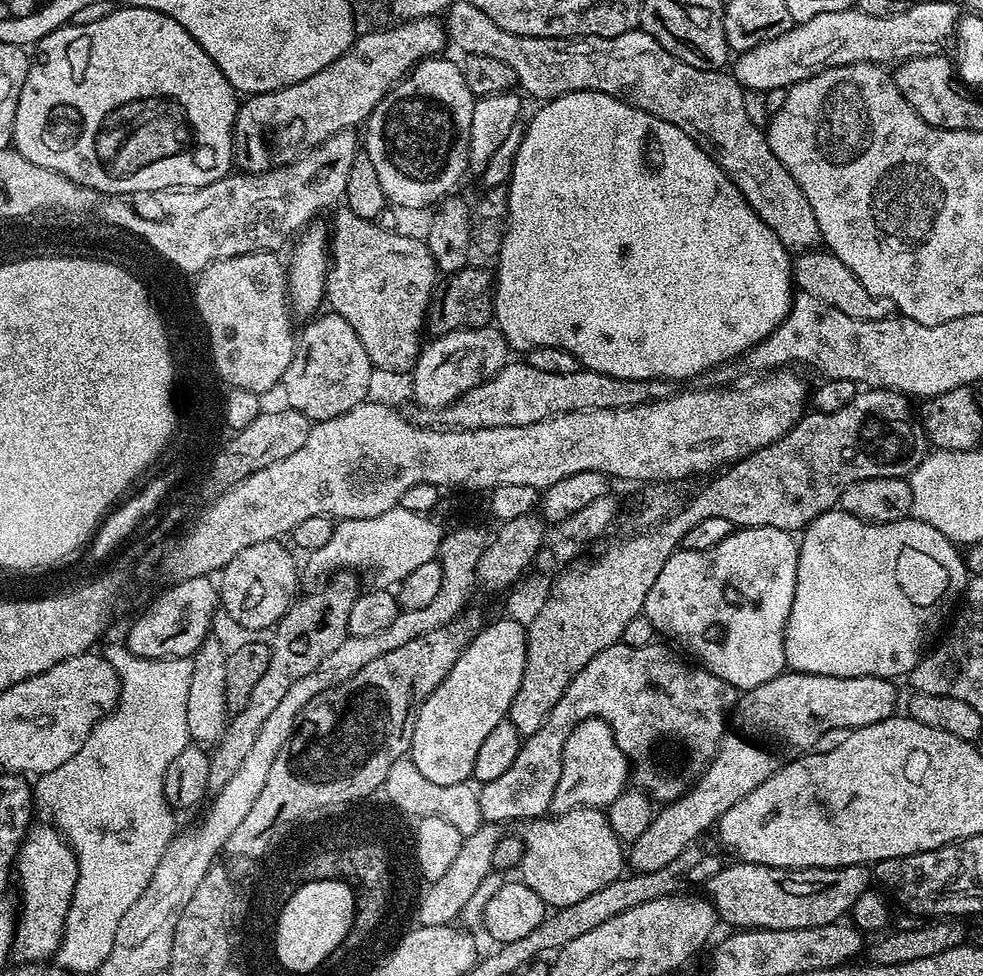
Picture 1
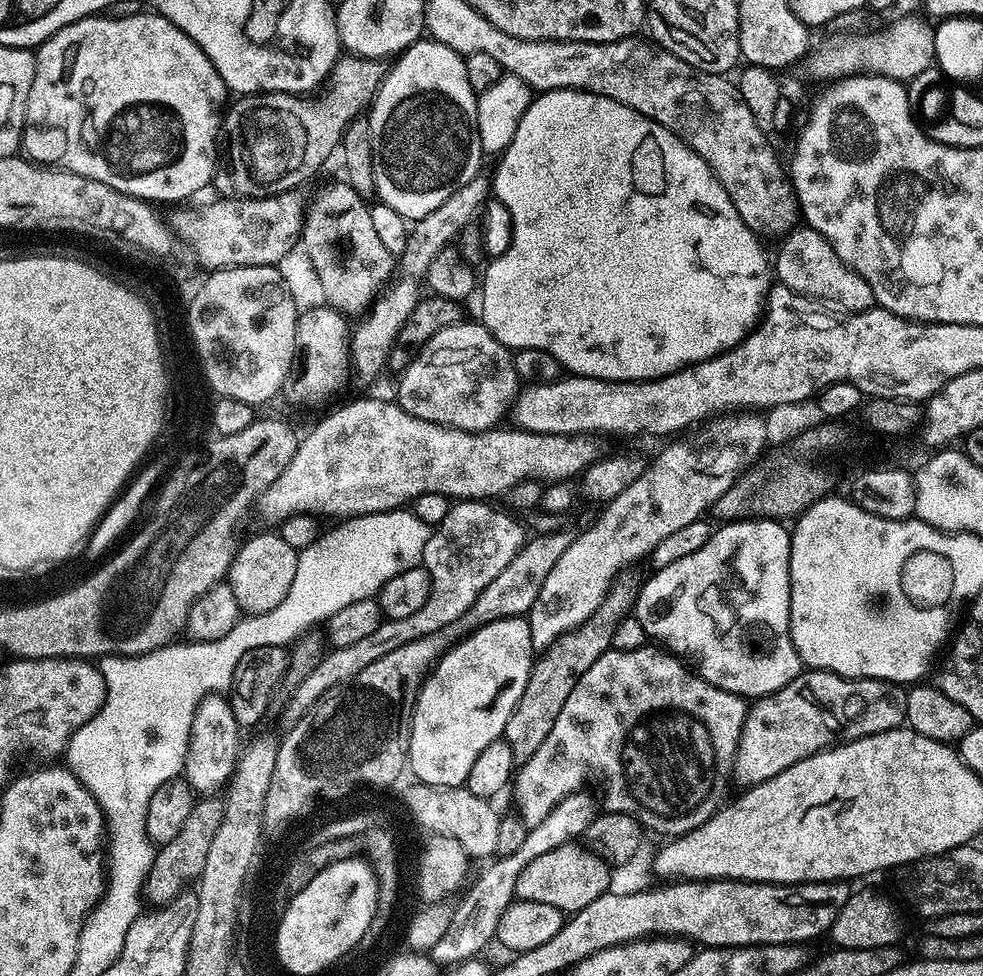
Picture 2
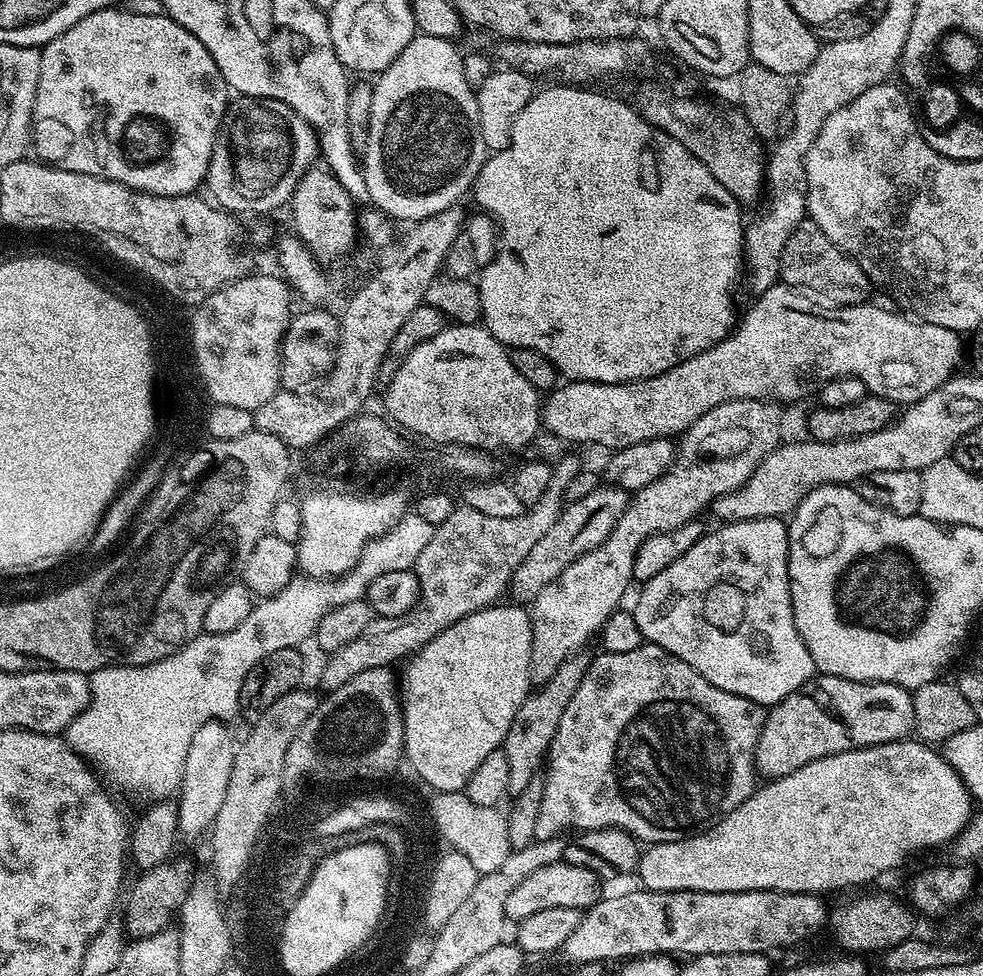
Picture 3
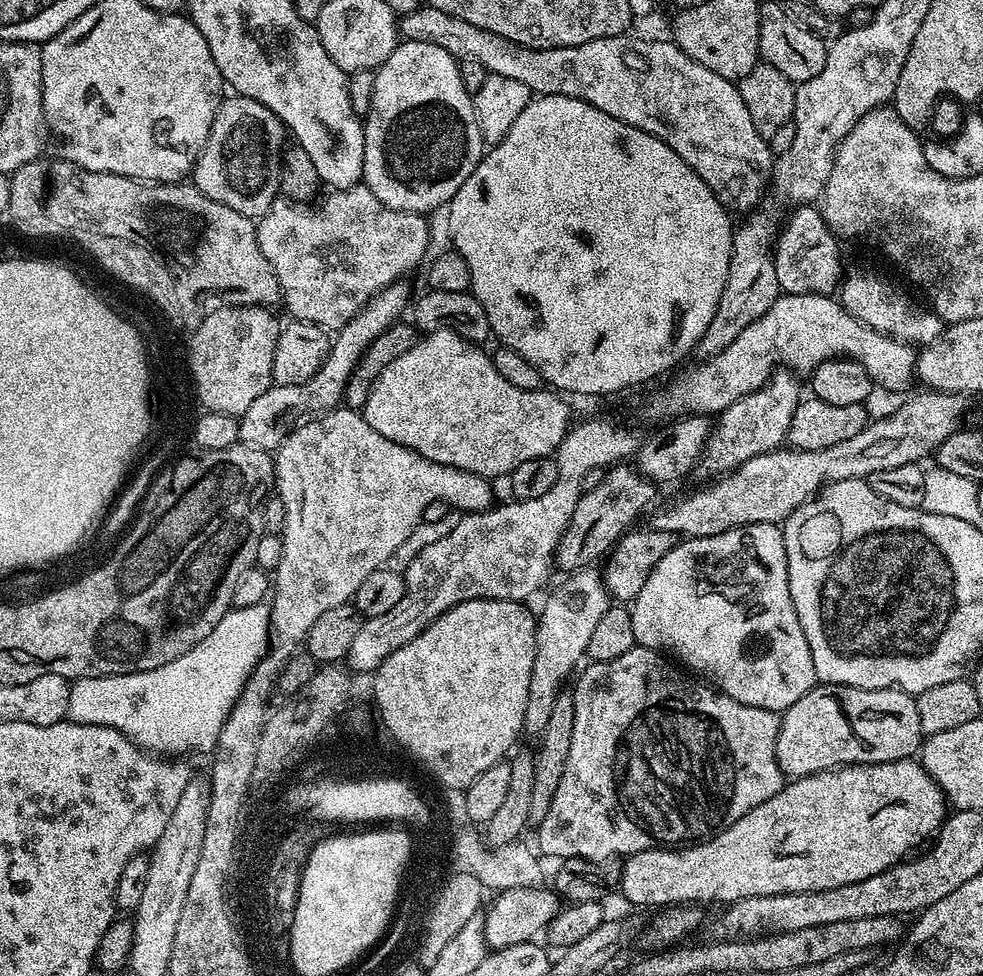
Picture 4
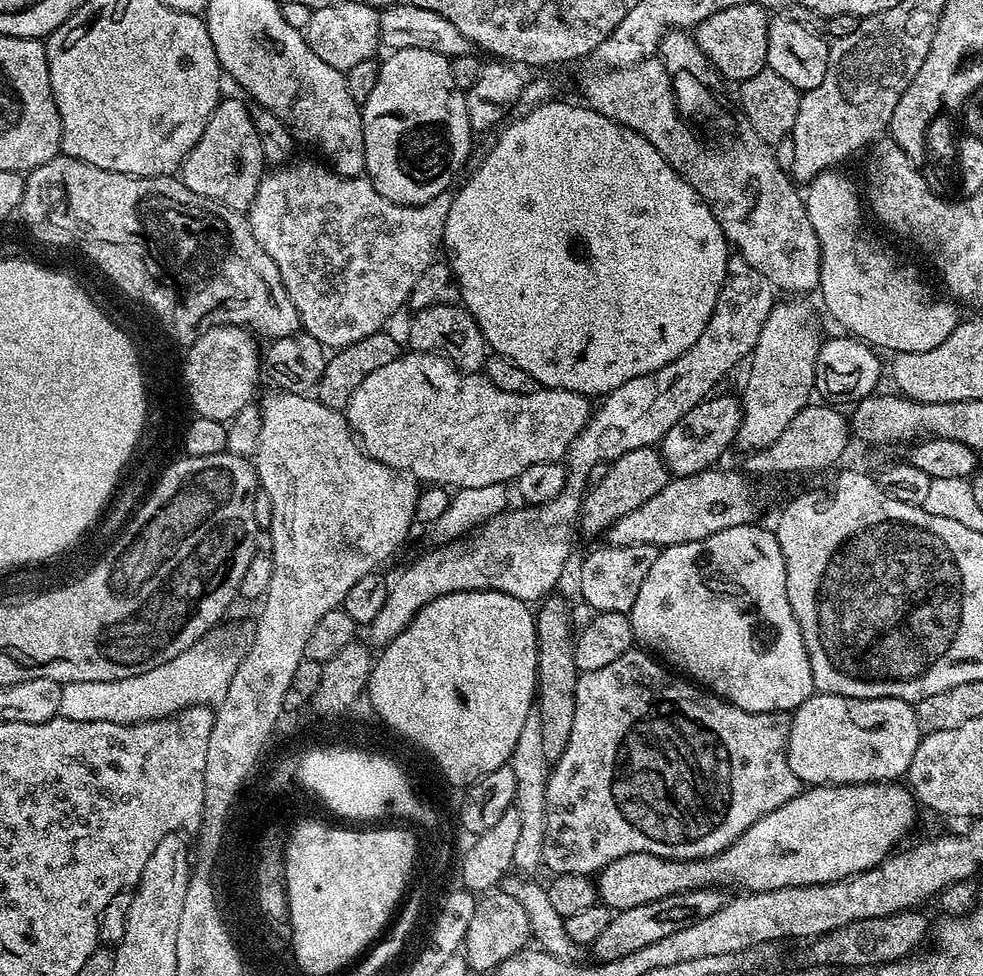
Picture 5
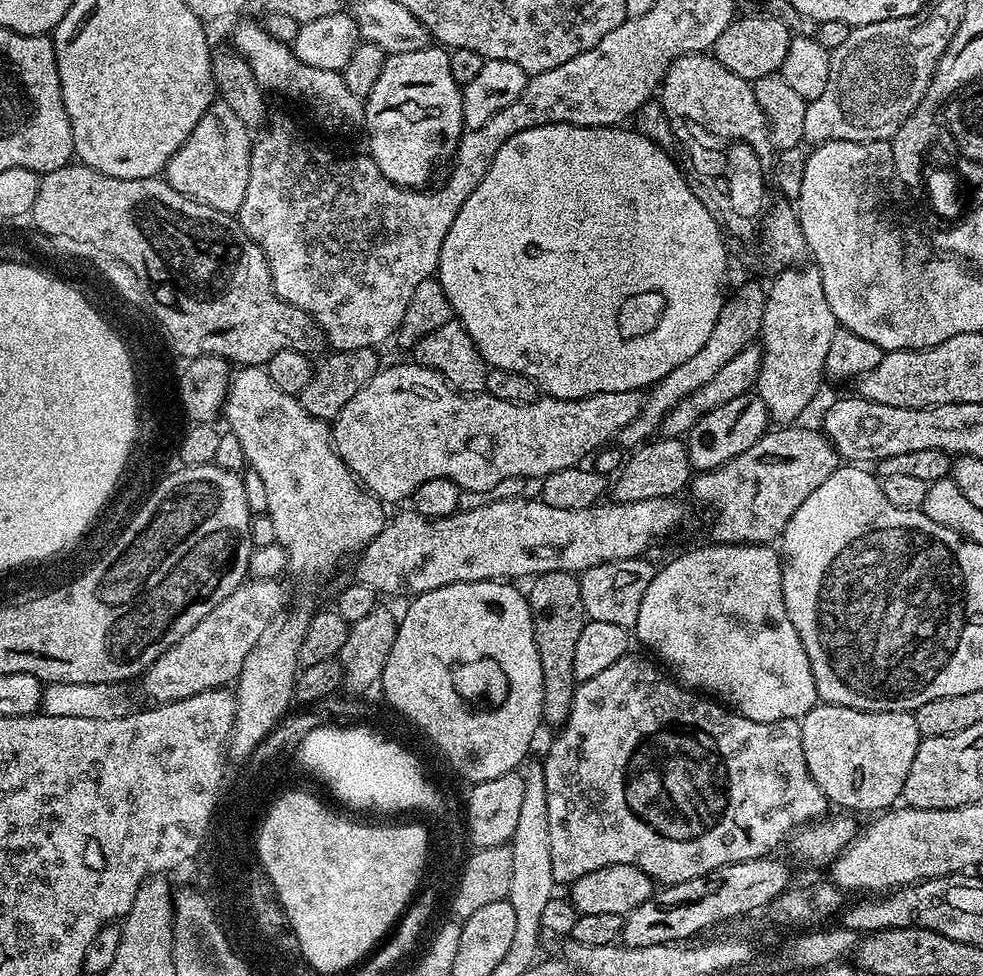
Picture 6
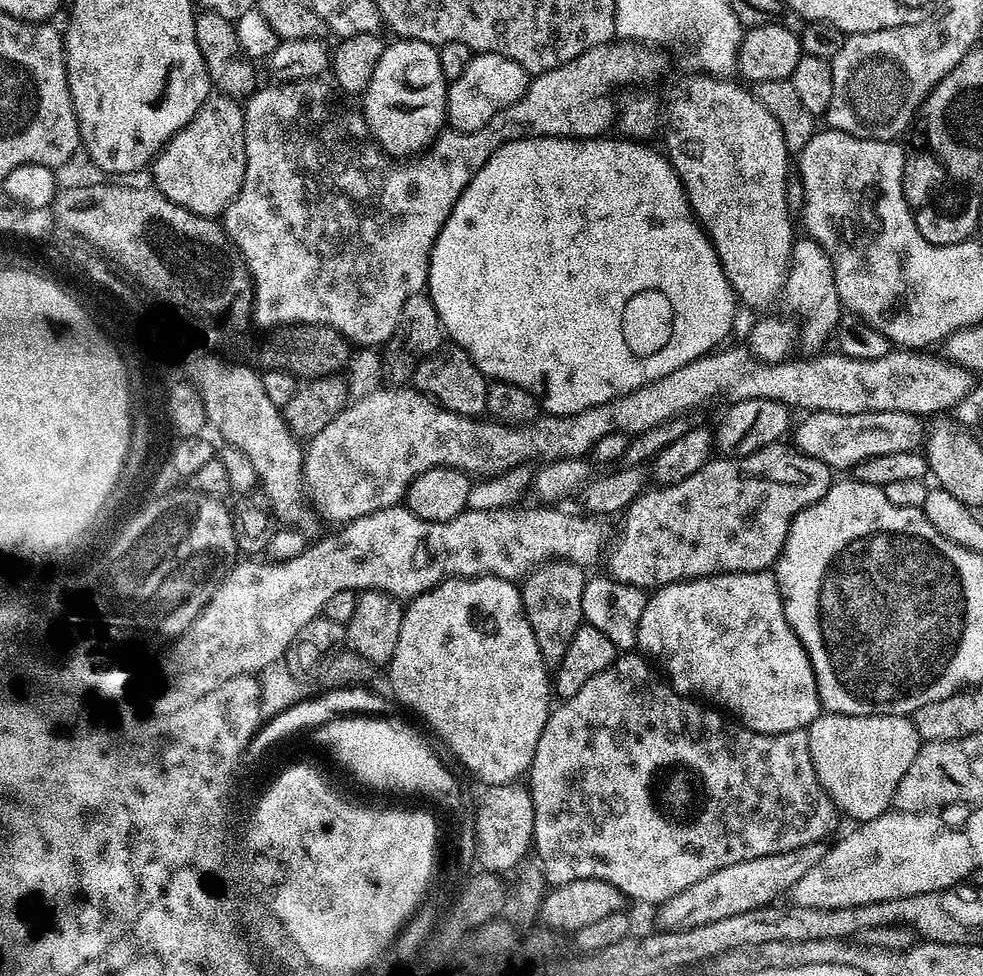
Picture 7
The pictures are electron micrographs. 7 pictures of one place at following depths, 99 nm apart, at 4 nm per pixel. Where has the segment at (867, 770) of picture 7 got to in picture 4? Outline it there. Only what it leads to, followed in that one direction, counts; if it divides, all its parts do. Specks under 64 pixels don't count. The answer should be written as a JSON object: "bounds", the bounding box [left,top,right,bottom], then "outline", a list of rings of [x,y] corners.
{"bounds":[776,683,922,778],"outline":[[[817,683],[794,706],[784,709],[780,718],[776,761],[788,778],[829,772],[846,764],[881,764],[915,757],[922,747],[916,696],[900,688],[855,688],[841,684]]]}

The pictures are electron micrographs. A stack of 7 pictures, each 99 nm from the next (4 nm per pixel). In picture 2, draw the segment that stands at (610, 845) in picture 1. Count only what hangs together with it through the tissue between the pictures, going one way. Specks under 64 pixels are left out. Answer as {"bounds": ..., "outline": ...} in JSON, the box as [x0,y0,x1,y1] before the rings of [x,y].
{"bounds":[516,842,612,914],"outline":[[[569,842],[534,859],[518,876],[516,896],[530,902],[546,902],[562,913],[575,914],[594,898],[609,891],[612,880],[608,861],[580,842]]]}

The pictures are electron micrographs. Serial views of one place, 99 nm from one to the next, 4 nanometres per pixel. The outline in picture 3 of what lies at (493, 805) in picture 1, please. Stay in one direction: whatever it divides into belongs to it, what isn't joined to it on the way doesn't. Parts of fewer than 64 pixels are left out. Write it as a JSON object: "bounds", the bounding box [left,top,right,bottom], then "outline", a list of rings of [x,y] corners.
{"bounds":[539,642,766,845],"outline":[[[651,642],[640,644],[638,650],[630,650],[626,654],[610,654],[601,651],[599,655],[597,660],[593,659],[589,663],[578,690],[574,690],[574,698],[570,698],[570,706],[566,706],[562,714],[562,722],[558,722],[558,730],[554,734],[552,745],[548,748],[546,757],[548,776],[543,777],[544,791],[540,793],[539,839],[550,840],[559,837],[563,828],[573,824],[580,832],[603,828],[625,828],[634,839],[645,845],[685,840],[688,836],[696,835],[701,829],[707,830],[715,826],[722,817],[730,814],[738,806],[742,806],[742,802],[746,802],[746,798],[750,798],[750,794],[756,792],[758,787],[756,747],[766,715],[761,705],[738,694],[718,690],[718,686],[706,682],[706,678],[702,678],[698,670],[694,670],[674,654],[662,650]]]}

